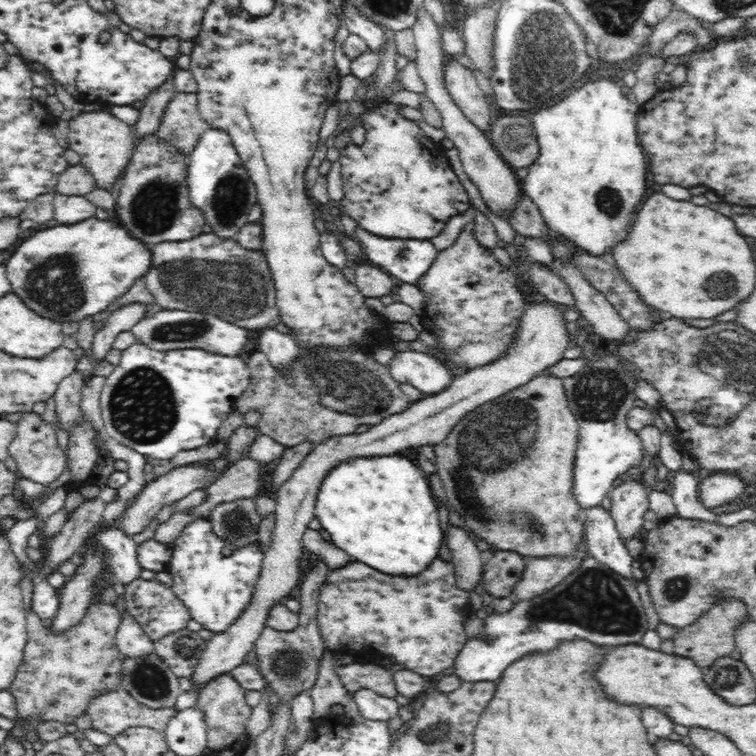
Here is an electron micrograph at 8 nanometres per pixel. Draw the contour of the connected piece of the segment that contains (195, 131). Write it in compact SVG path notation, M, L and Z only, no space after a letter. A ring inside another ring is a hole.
M177 92L166 106L158 132L171 148L190 155L208 130L209 125L199 115L198 100L195 93Z

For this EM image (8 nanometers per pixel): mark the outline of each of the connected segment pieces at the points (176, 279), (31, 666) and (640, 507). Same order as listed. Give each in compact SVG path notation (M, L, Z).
M202 233L194 238L183 240L183 241L172 241L162 242L155 245L150 245L151 252L153 253L152 265L150 270L146 273L145 281L148 292L154 297L155 303L161 308L166 310L185 310L186 312L198 312L200 314L211 314L212 316L220 317L220 320L229 322L238 328L262 328L264 326L270 327L274 325L279 316L275 301L275 284L269 270L266 258L263 255L263 251L260 250L249 250L243 248L241 244L238 244L235 238L222 238L214 233Z
M91 604L80 622L66 628L64 632L55 632L49 622L44 623L38 618L32 618L27 623L29 630L28 642L23 650L22 664L18 666L15 679L8 691L14 697L18 717L23 720L40 720L43 722L62 722L72 724L78 716L89 714L88 708L92 701L104 699L104 694L117 691L122 687L124 679L124 662L115 647L115 634L118 633L123 613L115 605Z
M626 482L622 486L614 486L609 495L611 506L608 511L615 522L619 539L626 543L642 528L642 518L648 510L646 492L640 484Z

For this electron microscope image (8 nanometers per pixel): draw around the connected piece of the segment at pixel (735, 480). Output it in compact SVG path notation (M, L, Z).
M730 472L710 473L699 483L698 496L704 507L719 511L722 505L730 503L746 492L746 483Z

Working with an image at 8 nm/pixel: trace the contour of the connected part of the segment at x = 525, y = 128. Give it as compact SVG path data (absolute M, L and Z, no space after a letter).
M499 117L491 125L488 139L501 158L514 169L526 168L538 159L539 145L530 118Z

